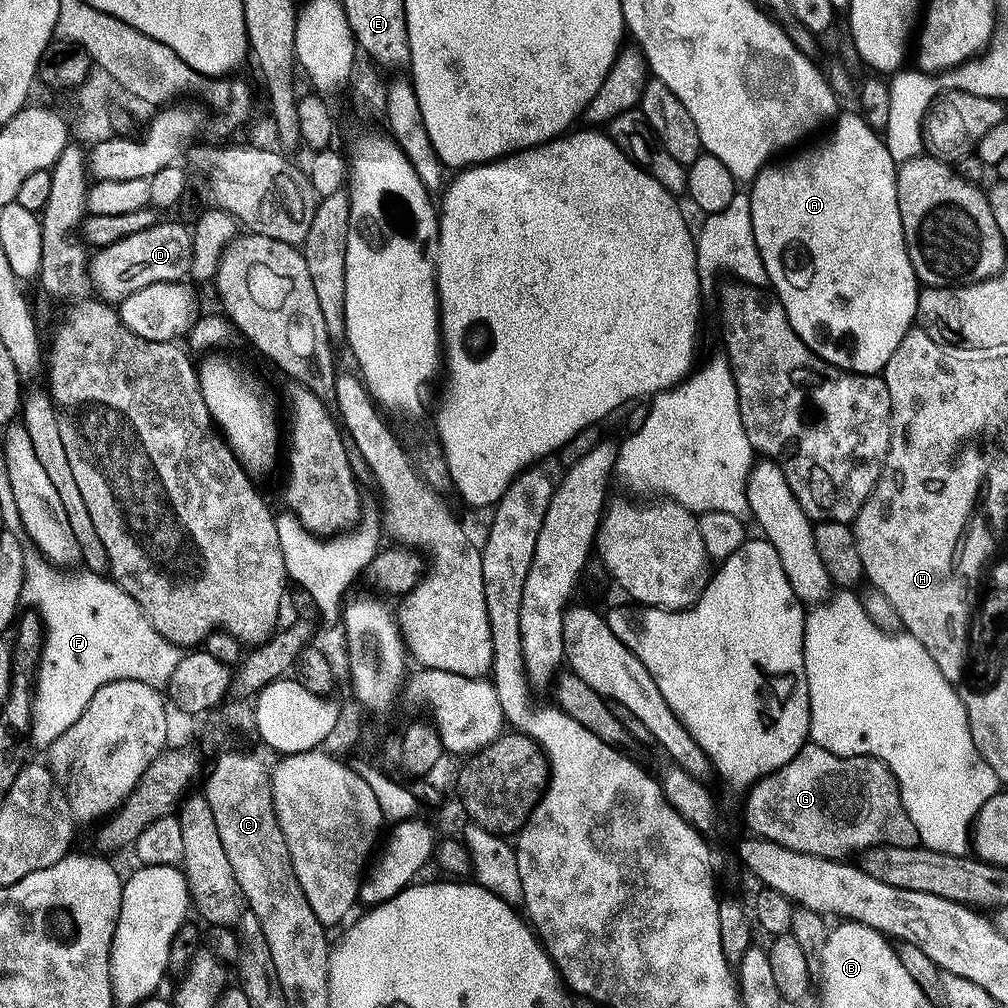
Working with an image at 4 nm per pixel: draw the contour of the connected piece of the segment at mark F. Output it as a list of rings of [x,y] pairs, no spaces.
[[[25,547],[20,599],[32,607],[29,609],[39,616],[40,623],[44,625],[44,649],[40,655],[40,667],[36,670],[36,687],[32,697],[31,741],[40,750],[47,749],[67,728],[78,722],[82,710],[86,710],[90,698],[94,698],[102,686],[115,680],[137,680],[146,682],[154,689],[163,689],[170,682],[182,655],[179,645],[158,635],[138,602],[130,598],[130,594],[126,594],[126,590],[120,588],[115,580],[87,570],[76,571],[65,574],[41,556],[39,550]]]

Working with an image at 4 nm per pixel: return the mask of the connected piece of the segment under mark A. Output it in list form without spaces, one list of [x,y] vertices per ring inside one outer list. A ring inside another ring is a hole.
[[[855,111],[837,115],[834,121],[836,129],[829,140],[821,142],[817,148],[808,148],[781,164],[769,162],[764,169],[750,181],[750,218],[754,222],[754,242],[758,242],[758,250],[762,254],[762,262],[766,266],[768,284],[771,291],[782,302],[786,310],[786,318],[806,342],[806,346],[816,356],[821,356],[826,363],[836,368],[843,368],[845,372],[861,372],[867,376],[883,373],[886,362],[890,362],[890,354],[898,350],[898,342],[906,338],[906,334],[913,331],[916,318],[916,303],[919,300],[920,288],[916,279],[916,271],[908,257],[904,231],[902,230],[902,218],[898,214],[898,186],[896,185],[896,170],[898,162],[890,154],[890,150],[884,144],[883,135],[875,132],[864,121],[863,115]]]

